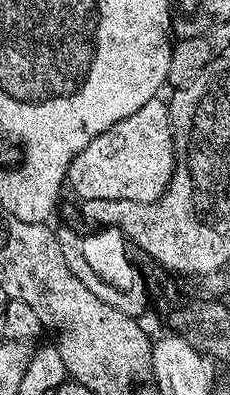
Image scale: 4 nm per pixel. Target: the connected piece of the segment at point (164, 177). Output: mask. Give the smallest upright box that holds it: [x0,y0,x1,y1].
[68,99,174,203]

